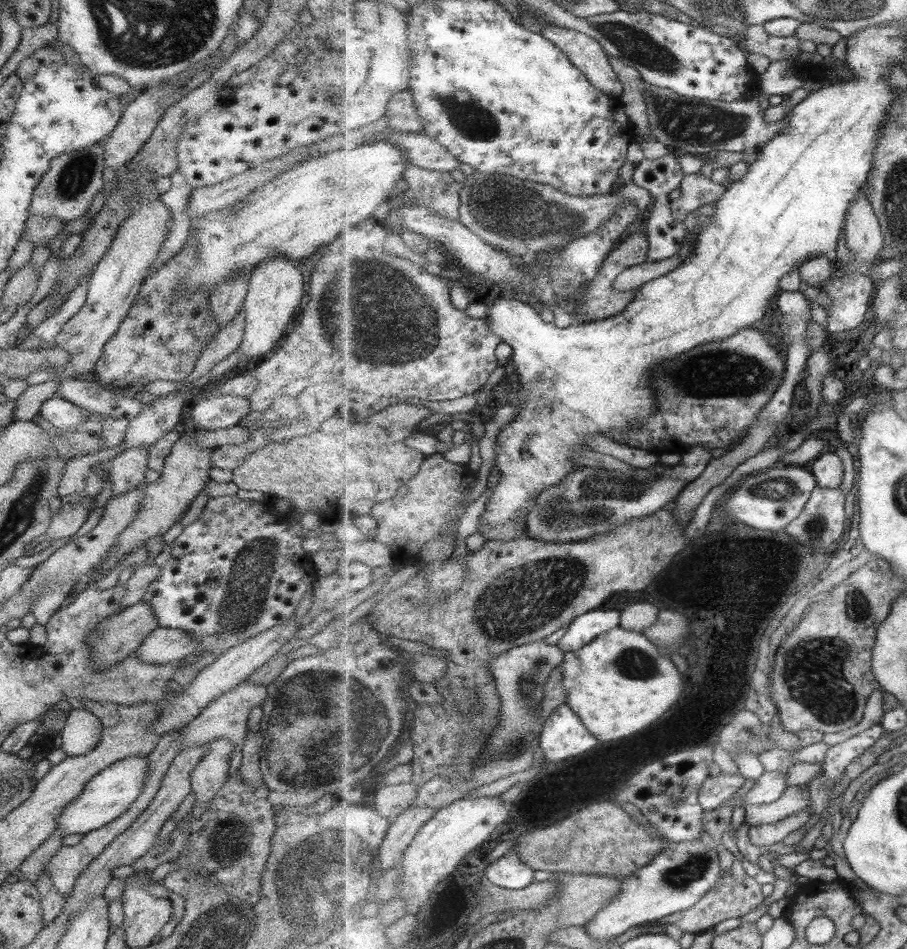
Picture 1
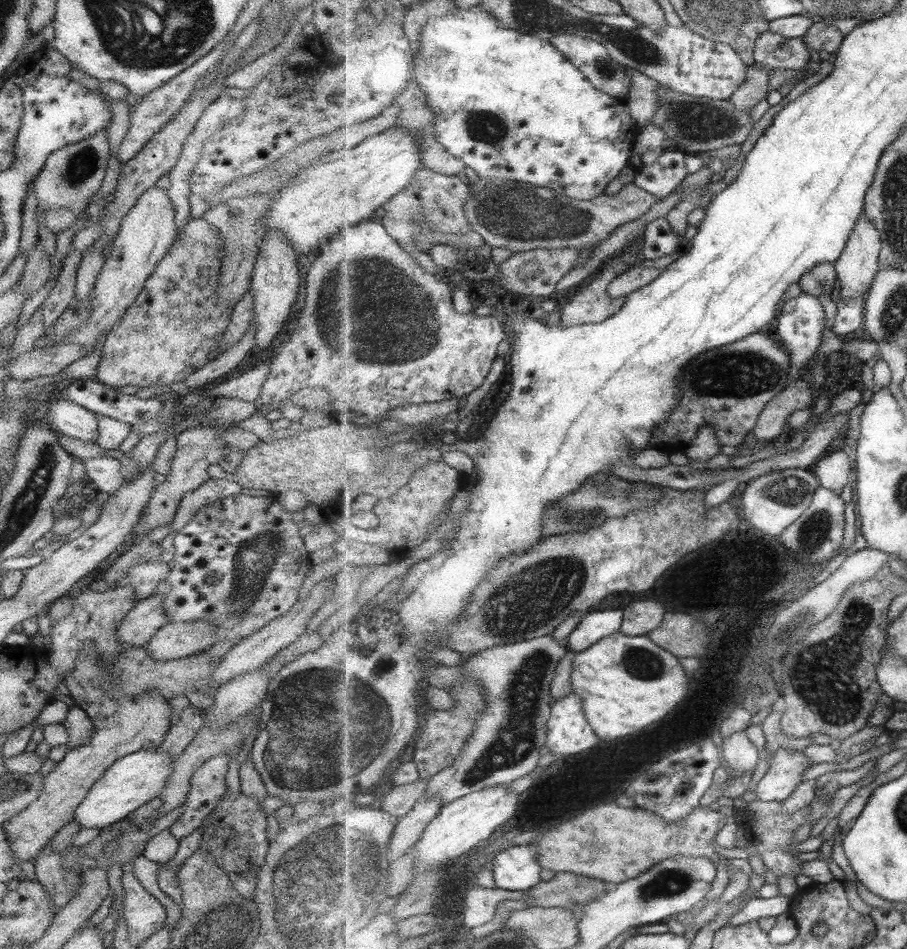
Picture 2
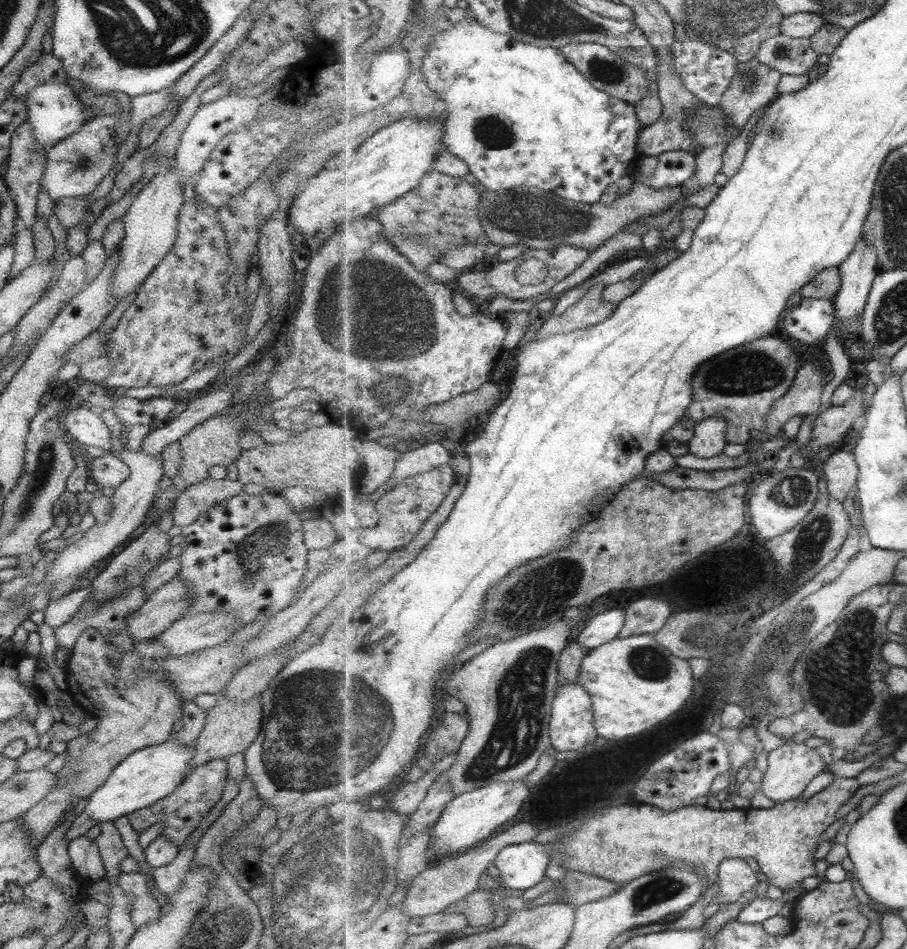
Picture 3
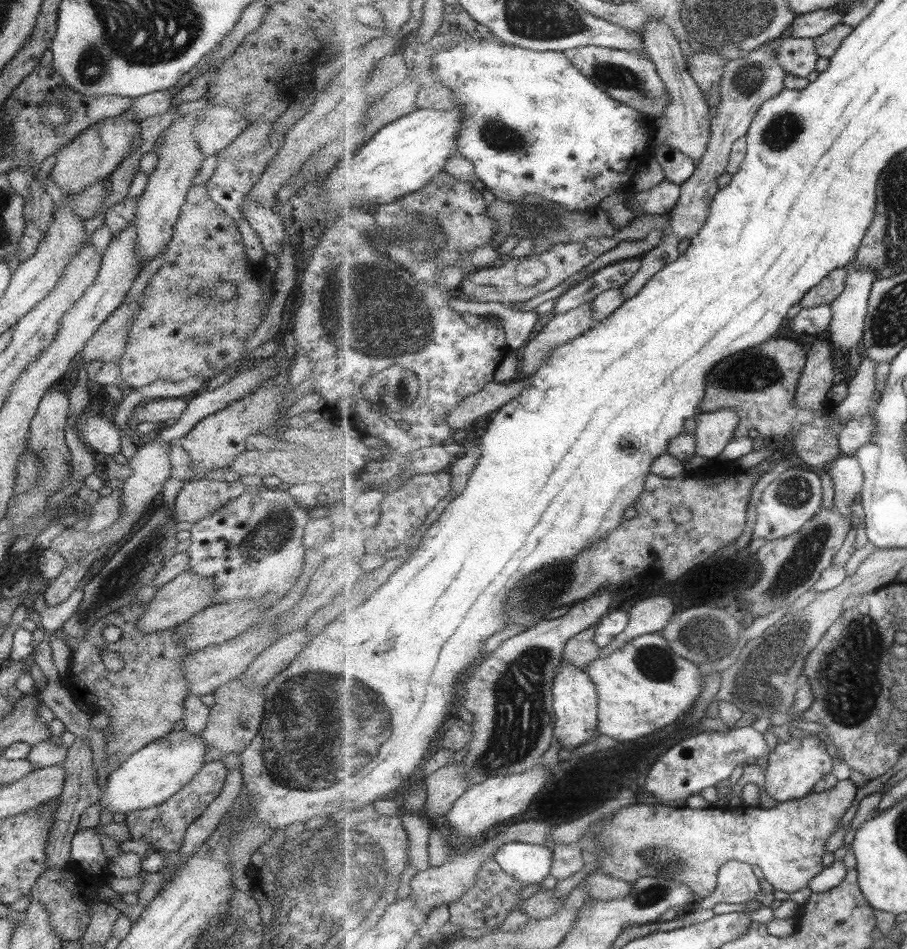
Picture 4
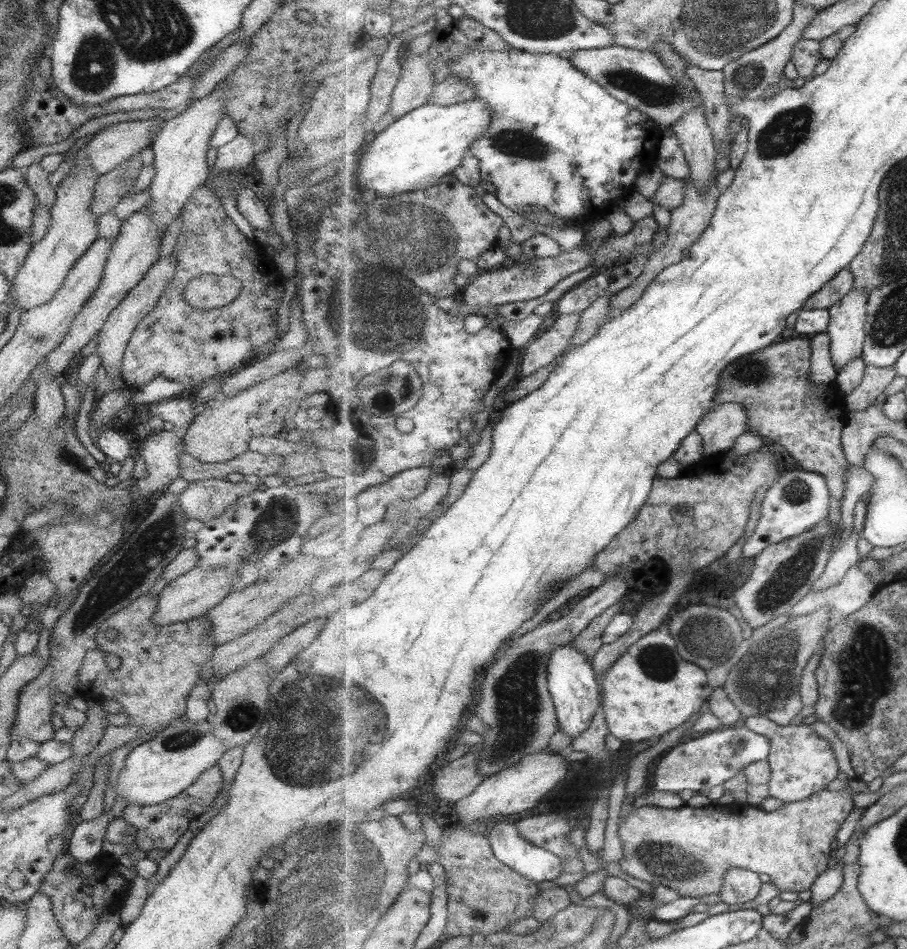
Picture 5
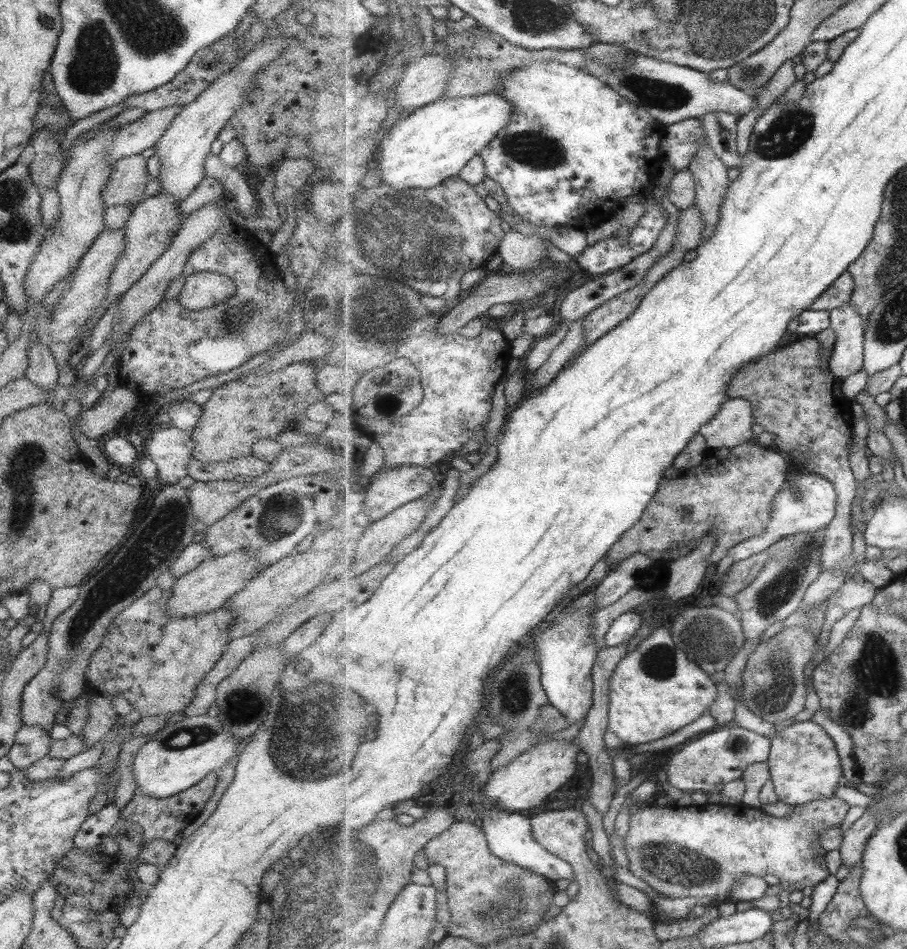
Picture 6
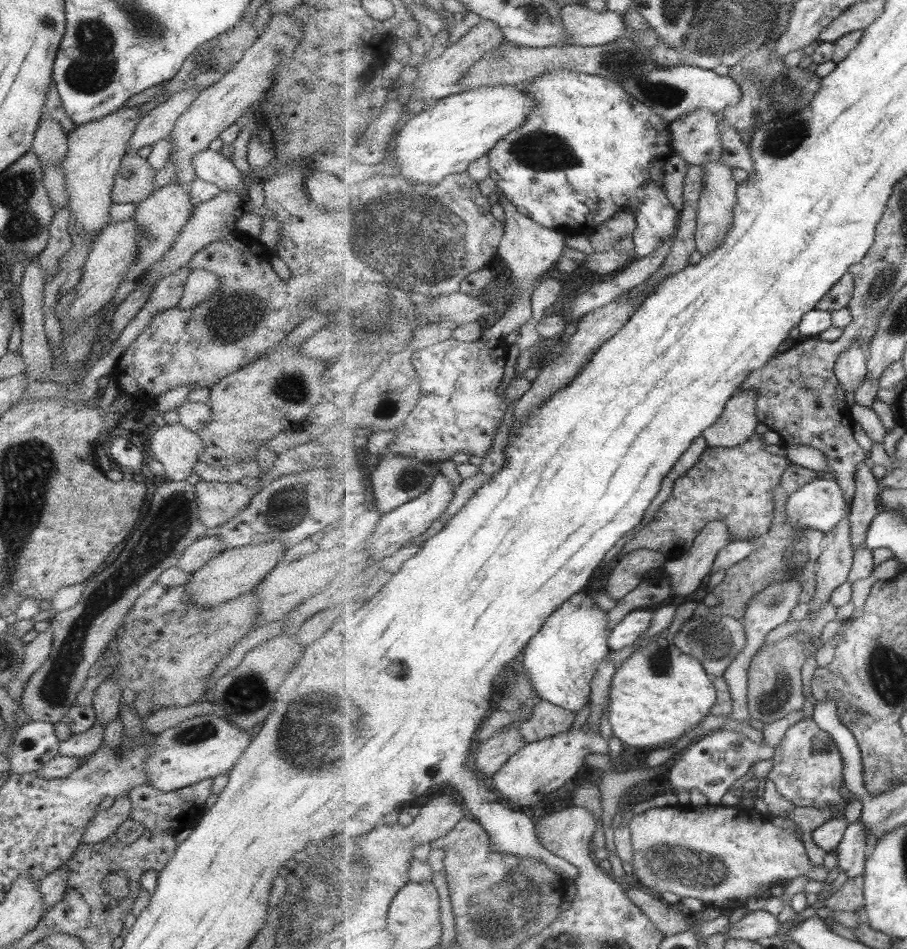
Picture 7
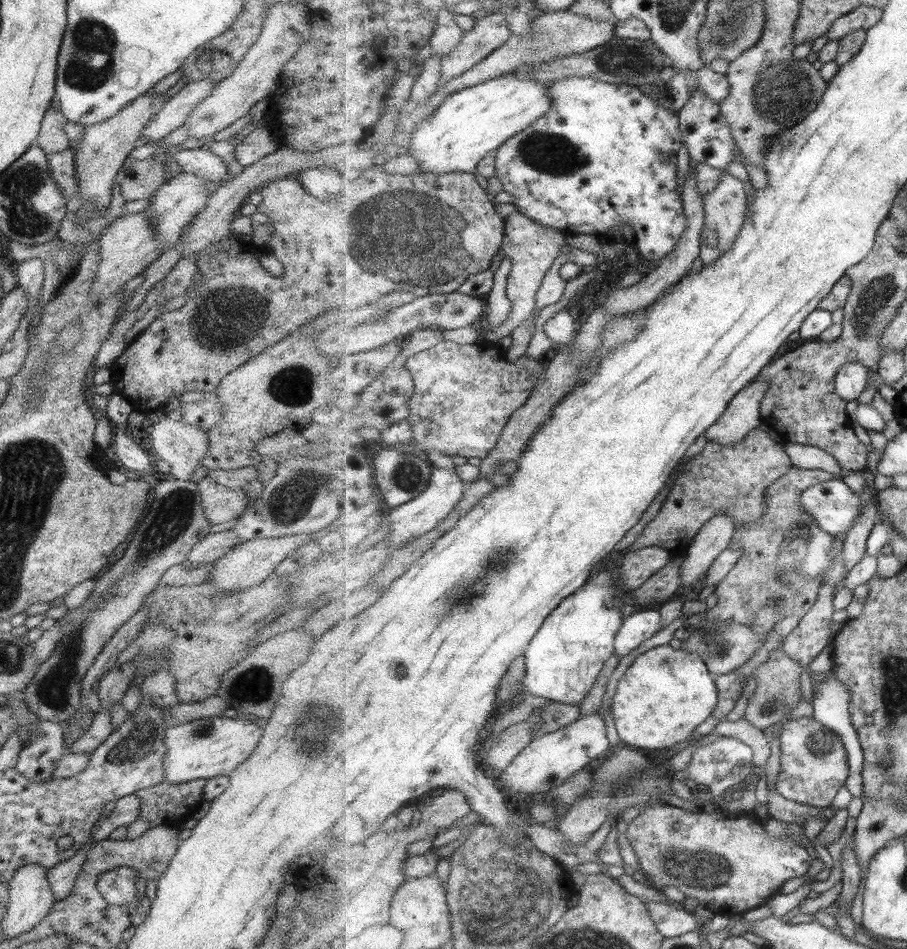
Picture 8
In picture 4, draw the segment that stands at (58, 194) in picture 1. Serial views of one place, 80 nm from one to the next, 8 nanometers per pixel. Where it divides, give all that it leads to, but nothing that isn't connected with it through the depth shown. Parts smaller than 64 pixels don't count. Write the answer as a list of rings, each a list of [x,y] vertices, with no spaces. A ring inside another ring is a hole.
[[[107,119],[89,129],[81,130],[67,145],[55,151],[55,164],[50,170],[51,181],[62,192],[79,194],[87,186],[100,182],[111,175],[111,172],[130,154],[129,147],[135,134],[139,133],[139,123],[127,119]]]

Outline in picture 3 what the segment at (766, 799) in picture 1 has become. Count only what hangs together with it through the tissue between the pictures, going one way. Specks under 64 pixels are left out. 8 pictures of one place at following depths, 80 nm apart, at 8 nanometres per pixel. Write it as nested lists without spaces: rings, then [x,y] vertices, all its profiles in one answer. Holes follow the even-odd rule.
[[[784,742],[776,749],[767,754],[767,769],[762,779],[760,790],[766,797],[778,803],[792,801],[805,792],[809,782],[823,773],[827,768],[827,762],[823,760],[821,752],[815,748],[810,748],[807,744]]]

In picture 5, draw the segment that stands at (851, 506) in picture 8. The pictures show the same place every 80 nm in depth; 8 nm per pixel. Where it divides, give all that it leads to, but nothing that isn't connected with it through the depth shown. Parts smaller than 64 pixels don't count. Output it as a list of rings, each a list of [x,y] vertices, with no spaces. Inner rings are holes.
[[[805,470],[783,472],[779,482],[765,492],[754,531],[742,545],[742,559],[757,557],[772,544],[809,532],[817,524],[828,520],[831,503],[832,492],[821,473]]]

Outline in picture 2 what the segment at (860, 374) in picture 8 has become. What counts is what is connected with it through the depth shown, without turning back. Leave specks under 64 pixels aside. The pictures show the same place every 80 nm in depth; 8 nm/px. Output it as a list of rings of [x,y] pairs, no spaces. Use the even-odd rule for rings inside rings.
[[[863,212],[863,215],[859,216],[855,231],[851,233],[848,248],[845,249],[842,257],[834,263],[845,303],[849,303],[851,299],[857,299],[857,297],[866,297],[871,291],[873,281],[881,269],[880,252],[882,248],[883,243],[881,243],[879,231],[875,229],[875,225],[867,219],[867,215]]]

